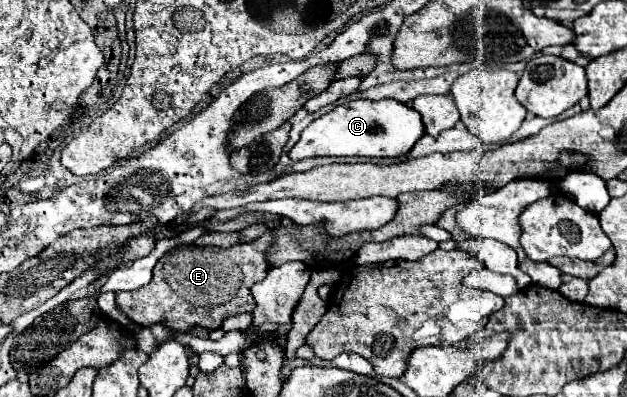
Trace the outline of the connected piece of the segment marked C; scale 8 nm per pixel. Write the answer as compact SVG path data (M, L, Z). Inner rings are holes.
M356 99L334 107L330 113L314 119L300 135L298 143L290 149L288 157L300 161L318 155L362 155L362 157L400 157L406 155L412 145L424 135L422 117L416 109L394 101L366 101Z

